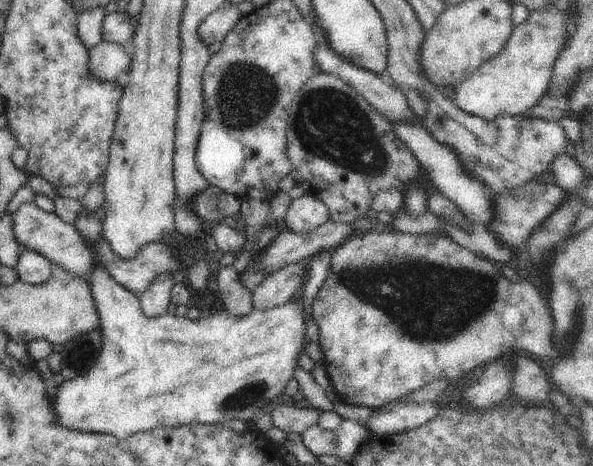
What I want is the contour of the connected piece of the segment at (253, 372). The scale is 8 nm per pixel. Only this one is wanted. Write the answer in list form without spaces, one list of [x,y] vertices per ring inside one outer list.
[[[93,268],[93,278],[87,278],[103,326],[101,356],[89,372],[57,387],[51,405],[57,414],[57,424],[63,428],[128,438],[155,428],[191,424],[227,427],[233,419],[254,422],[265,406],[270,406],[275,397],[285,392],[287,382],[295,378],[301,352],[307,352],[307,342],[303,340],[305,310],[302,295],[295,294],[285,304],[269,310],[251,308],[251,312],[241,318],[222,311],[196,320],[168,313],[151,318],[141,310],[139,295],[133,295],[115,282],[105,268]]]

